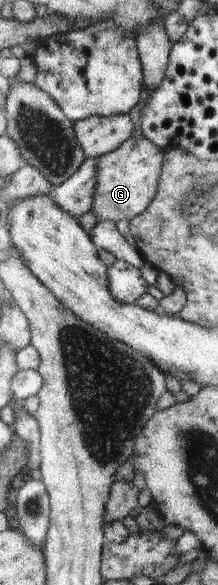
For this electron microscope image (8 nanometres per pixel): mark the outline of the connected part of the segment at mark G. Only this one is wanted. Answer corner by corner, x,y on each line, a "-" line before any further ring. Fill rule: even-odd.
128,138
118,149
97,158
93,213
99,220
124,221
140,215
156,195
164,165
164,150
148,139

